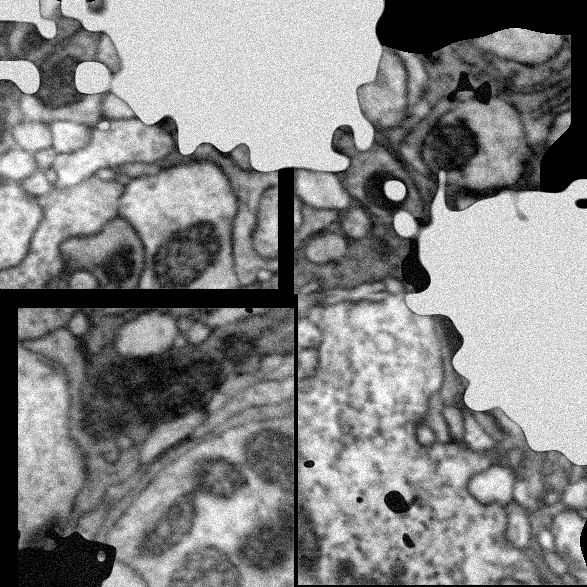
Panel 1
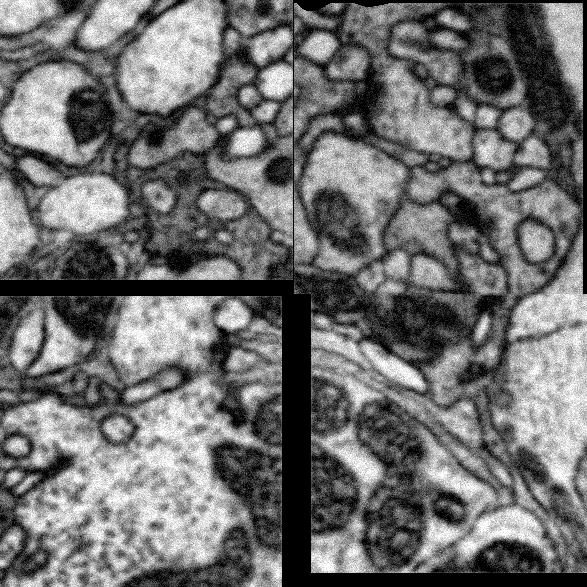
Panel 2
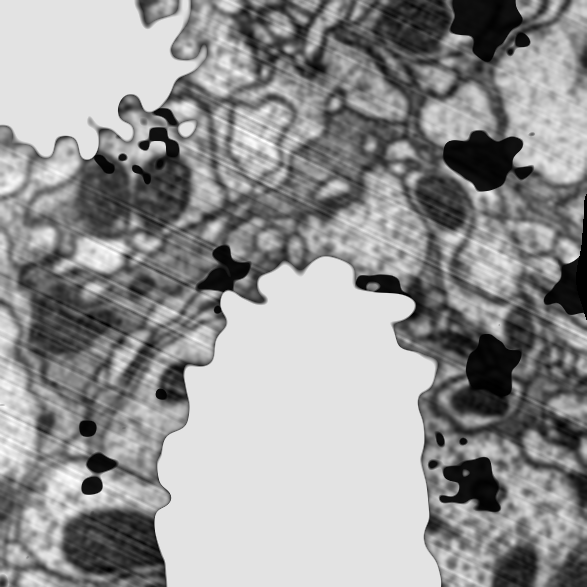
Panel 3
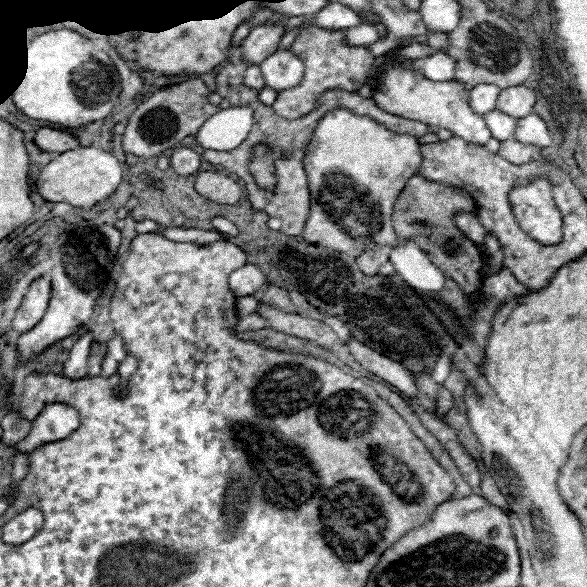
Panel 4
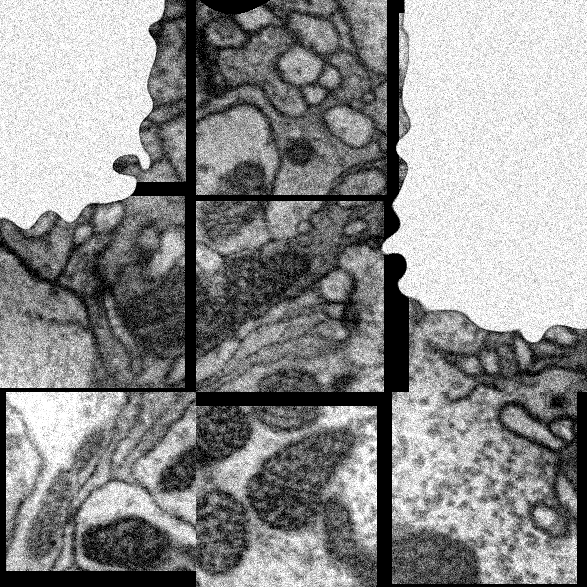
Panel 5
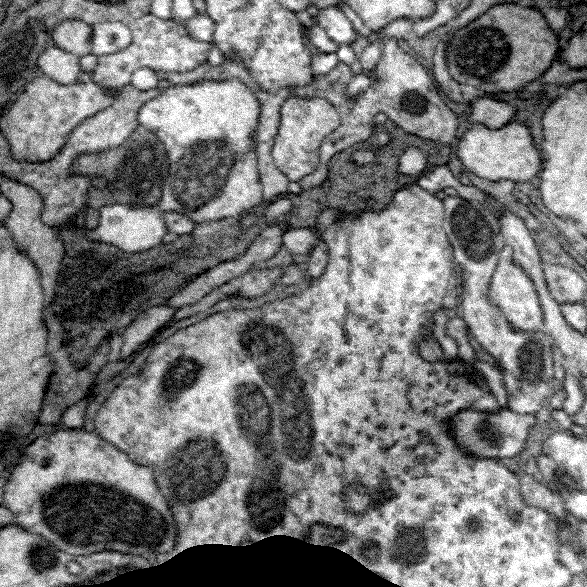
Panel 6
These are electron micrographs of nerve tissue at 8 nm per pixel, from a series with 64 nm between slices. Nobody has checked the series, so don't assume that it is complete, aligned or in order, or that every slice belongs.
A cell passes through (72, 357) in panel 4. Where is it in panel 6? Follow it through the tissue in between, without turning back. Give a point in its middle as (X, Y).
(494, 380)

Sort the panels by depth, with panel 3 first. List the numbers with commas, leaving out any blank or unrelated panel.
3, 6, 1, 4, 5, 2

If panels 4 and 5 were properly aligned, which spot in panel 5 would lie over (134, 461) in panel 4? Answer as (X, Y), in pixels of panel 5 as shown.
(442, 457)

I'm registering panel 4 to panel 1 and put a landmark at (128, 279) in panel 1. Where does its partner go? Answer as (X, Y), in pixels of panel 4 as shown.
(409, 238)

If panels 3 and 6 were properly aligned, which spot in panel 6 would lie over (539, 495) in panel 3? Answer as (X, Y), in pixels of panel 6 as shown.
(525, 536)

